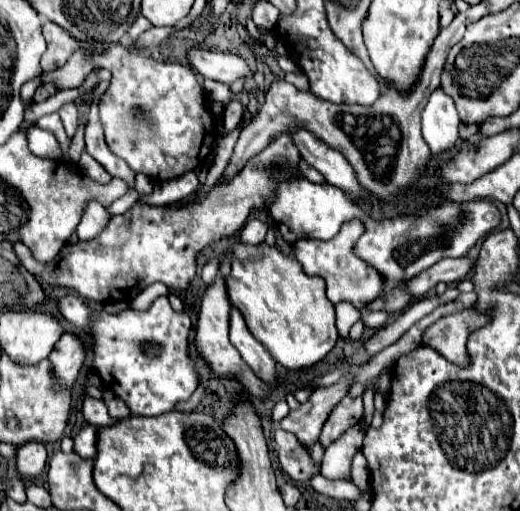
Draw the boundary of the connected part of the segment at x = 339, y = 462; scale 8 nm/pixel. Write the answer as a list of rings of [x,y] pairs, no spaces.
[[[360,425],[350,427],[340,435],[322,457],[322,475],[330,481],[350,481],[350,463],[356,451],[360,451],[364,431]]]

